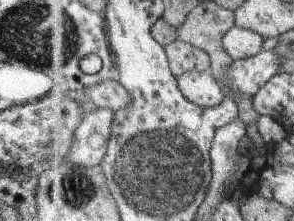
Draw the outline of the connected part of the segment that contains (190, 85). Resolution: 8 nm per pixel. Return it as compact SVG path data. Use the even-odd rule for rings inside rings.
M190 71L180 75L178 86L187 100L204 109L218 106L224 101L222 86L210 71Z

